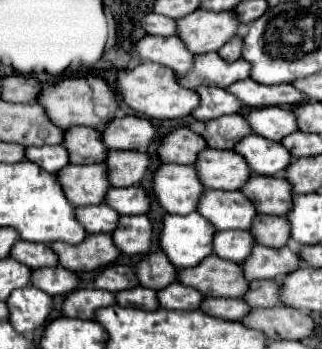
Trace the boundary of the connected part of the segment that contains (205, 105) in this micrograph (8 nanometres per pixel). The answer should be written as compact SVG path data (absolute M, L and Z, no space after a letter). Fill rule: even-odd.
M197 87L195 93L199 95L199 107L191 111L191 115L199 121L211 121L221 115L239 113L243 103L235 99L231 93L219 89L219 87Z

